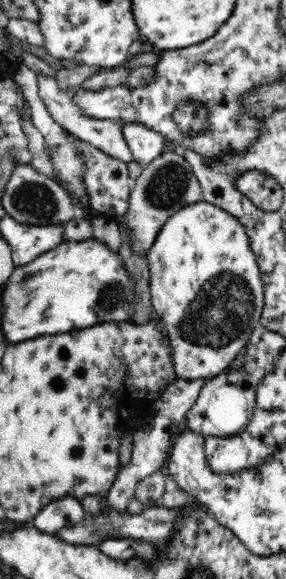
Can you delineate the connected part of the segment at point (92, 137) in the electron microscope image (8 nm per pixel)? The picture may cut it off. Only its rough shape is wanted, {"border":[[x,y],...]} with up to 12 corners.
{"border":[[36,75],[39,97],[71,135],[126,163],[121,122],[83,117],[53,76]]}

